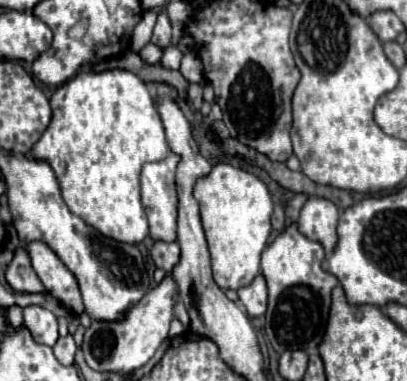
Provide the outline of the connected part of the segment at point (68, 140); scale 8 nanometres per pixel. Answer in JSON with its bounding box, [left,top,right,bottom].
[31,70,169,244]

